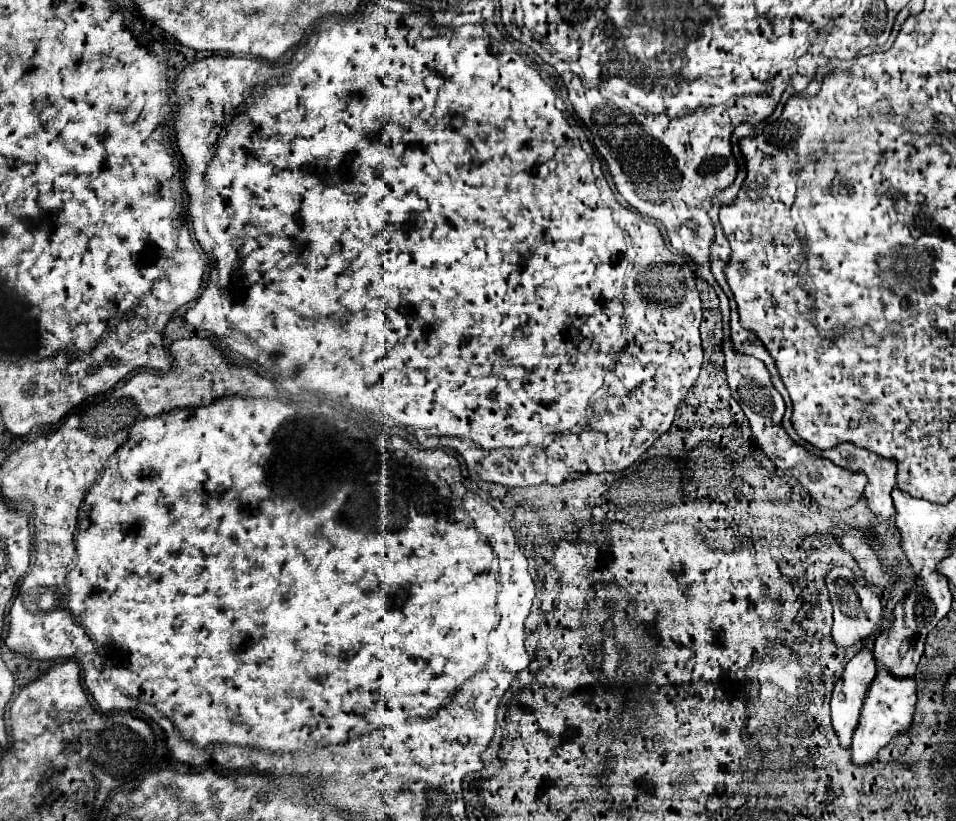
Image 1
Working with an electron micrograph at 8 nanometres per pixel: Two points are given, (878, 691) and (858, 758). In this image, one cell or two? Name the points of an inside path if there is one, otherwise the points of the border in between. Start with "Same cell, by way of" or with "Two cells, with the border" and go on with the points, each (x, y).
Same cell, by way of (869, 716)

